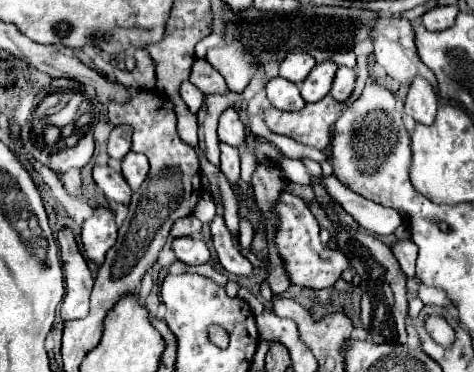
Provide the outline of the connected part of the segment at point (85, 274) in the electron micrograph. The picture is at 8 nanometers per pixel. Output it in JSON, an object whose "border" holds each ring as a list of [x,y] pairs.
{"border":[[[70,229],[58,231],[58,245],[60,245],[60,259],[64,267],[64,283],[66,293],[62,299],[62,319],[80,319],[88,315],[88,297],[92,291],[92,273],[82,257],[78,243]]]}

